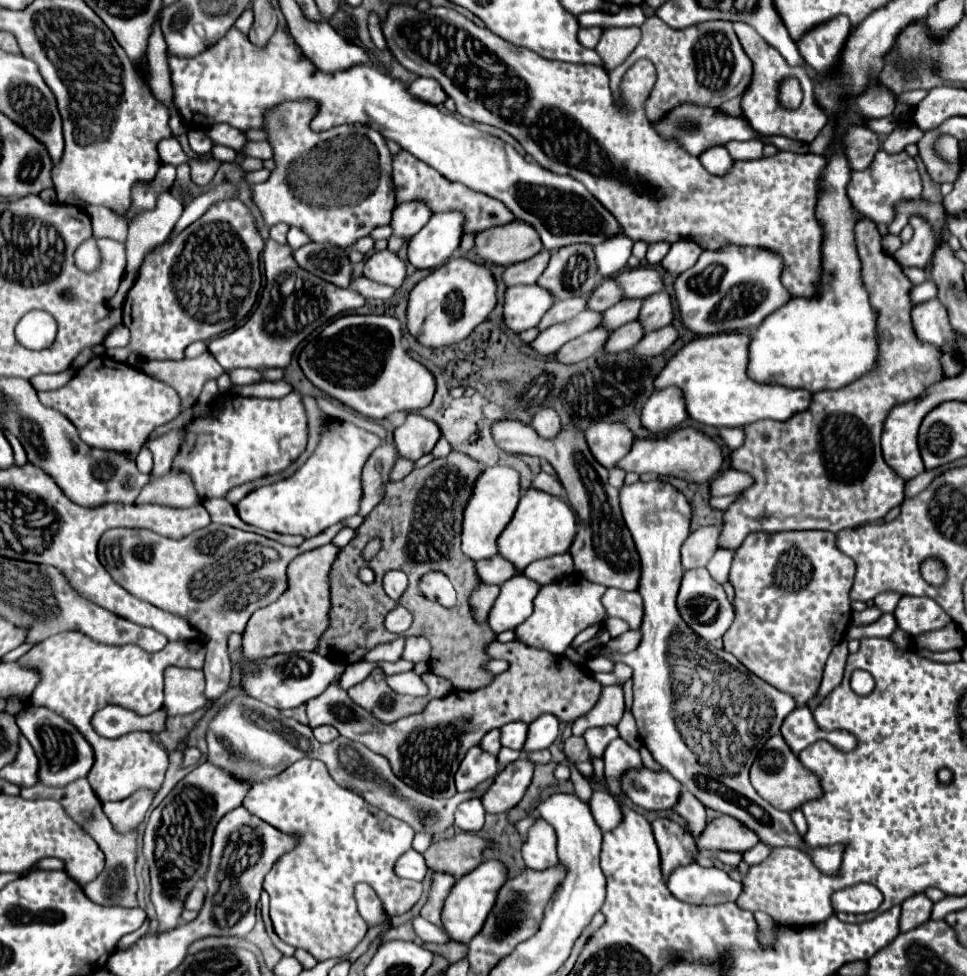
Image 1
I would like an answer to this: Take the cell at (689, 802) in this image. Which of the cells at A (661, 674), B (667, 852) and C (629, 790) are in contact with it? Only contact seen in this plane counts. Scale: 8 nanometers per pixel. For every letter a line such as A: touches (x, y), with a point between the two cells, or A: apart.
A: touches (695, 797)
B: touches (690, 831)
C: touches (677, 799)

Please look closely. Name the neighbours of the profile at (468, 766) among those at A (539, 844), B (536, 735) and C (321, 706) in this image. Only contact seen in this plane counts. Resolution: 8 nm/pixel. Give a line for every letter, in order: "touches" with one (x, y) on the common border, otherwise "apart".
A: apart
B: apart
C: touches (459, 765)

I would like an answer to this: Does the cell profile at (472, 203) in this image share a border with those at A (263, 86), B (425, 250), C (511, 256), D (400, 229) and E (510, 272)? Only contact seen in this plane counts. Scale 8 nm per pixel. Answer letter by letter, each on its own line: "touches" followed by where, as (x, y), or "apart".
A: touches (461, 183)
B: touches (455, 212)
C: touches (495, 227)
D: touches (417, 201)
E: apart

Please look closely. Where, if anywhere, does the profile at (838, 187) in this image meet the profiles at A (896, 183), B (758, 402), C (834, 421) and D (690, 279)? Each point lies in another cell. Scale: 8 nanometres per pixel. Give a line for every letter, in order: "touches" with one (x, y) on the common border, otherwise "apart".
A: touches (847, 195)
B: touches (766, 382)
C: touches (872, 309)
D: touches (771, 313)

